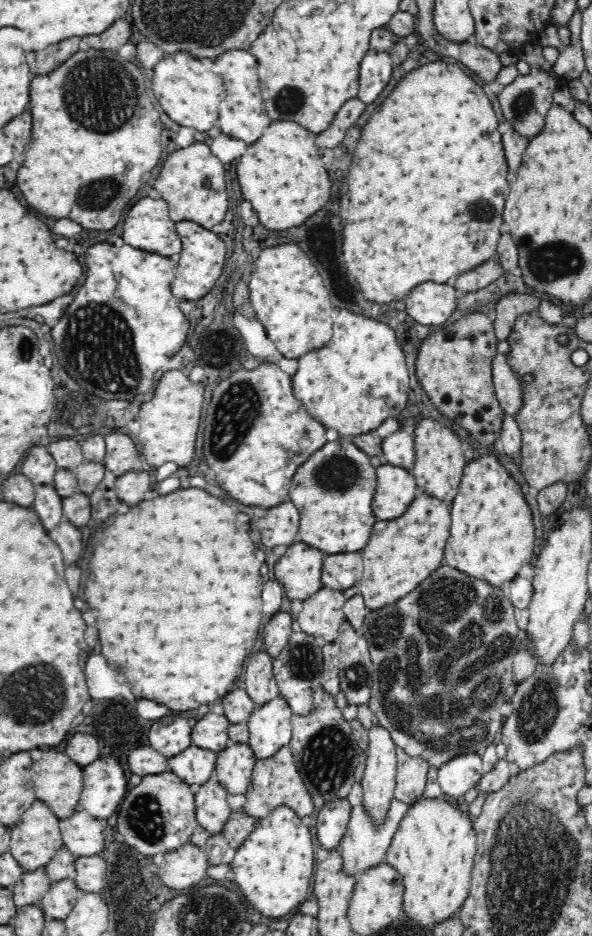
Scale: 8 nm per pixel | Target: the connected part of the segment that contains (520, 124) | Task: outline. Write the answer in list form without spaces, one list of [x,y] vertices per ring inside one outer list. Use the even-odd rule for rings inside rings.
[[[536,66],[530,68],[526,75],[518,75],[514,81],[497,89],[498,100],[505,118],[505,122],[518,132],[524,139],[534,139],[538,132],[542,132],[548,110],[552,106],[552,98],[557,88],[557,80],[554,74],[542,70]]]

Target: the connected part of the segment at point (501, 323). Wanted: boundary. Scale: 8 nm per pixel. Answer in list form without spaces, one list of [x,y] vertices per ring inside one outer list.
[[[512,292],[502,296],[496,302],[496,319],[494,320],[494,331],[498,340],[507,340],[512,332],[512,326],[516,322],[518,316],[537,310],[540,300],[530,294],[520,294],[519,292]]]

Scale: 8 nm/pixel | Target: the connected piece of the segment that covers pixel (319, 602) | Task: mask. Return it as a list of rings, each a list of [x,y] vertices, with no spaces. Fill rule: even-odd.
[[[323,586],[303,601],[303,608],[296,621],[305,634],[323,643],[338,640],[340,628],[346,622],[342,610],[345,599],[340,592]]]

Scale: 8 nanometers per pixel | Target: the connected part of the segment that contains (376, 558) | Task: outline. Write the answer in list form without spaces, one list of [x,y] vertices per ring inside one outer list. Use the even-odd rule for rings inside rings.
[[[425,492],[414,498],[402,516],[378,522],[370,544],[359,551],[363,558],[363,575],[356,587],[367,608],[379,611],[386,604],[400,600],[444,564],[443,552],[450,527],[449,505]]]

